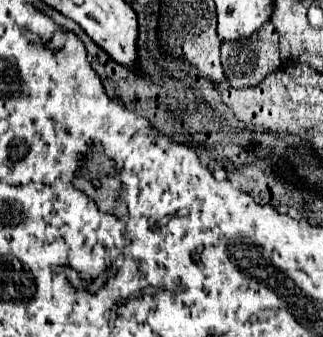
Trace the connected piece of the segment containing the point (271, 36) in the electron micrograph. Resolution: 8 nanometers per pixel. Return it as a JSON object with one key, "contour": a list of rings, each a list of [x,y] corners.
{"contour":[[[266,22],[262,28],[258,28],[250,38],[238,40],[234,42],[234,46],[230,46],[232,42],[222,44],[222,66],[224,66],[224,74],[230,82],[232,88],[250,88],[250,86],[258,86],[268,74],[276,72],[280,62],[280,44],[278,44],[278,32],[272,26],[272,22]]]}

